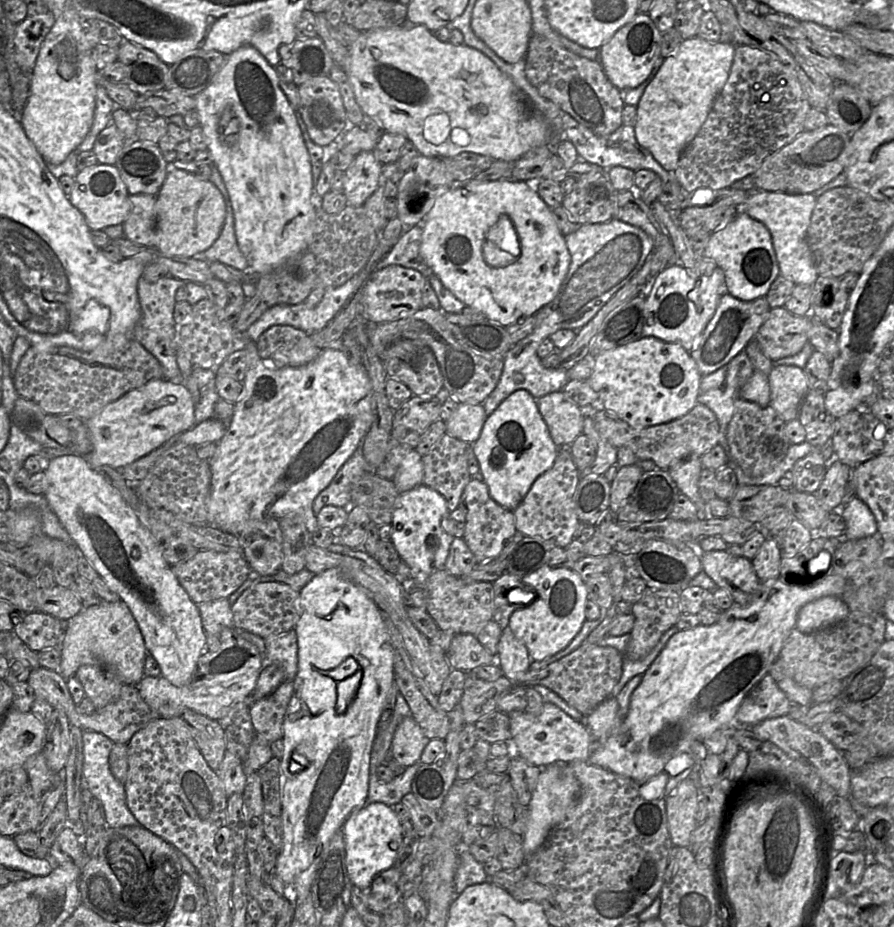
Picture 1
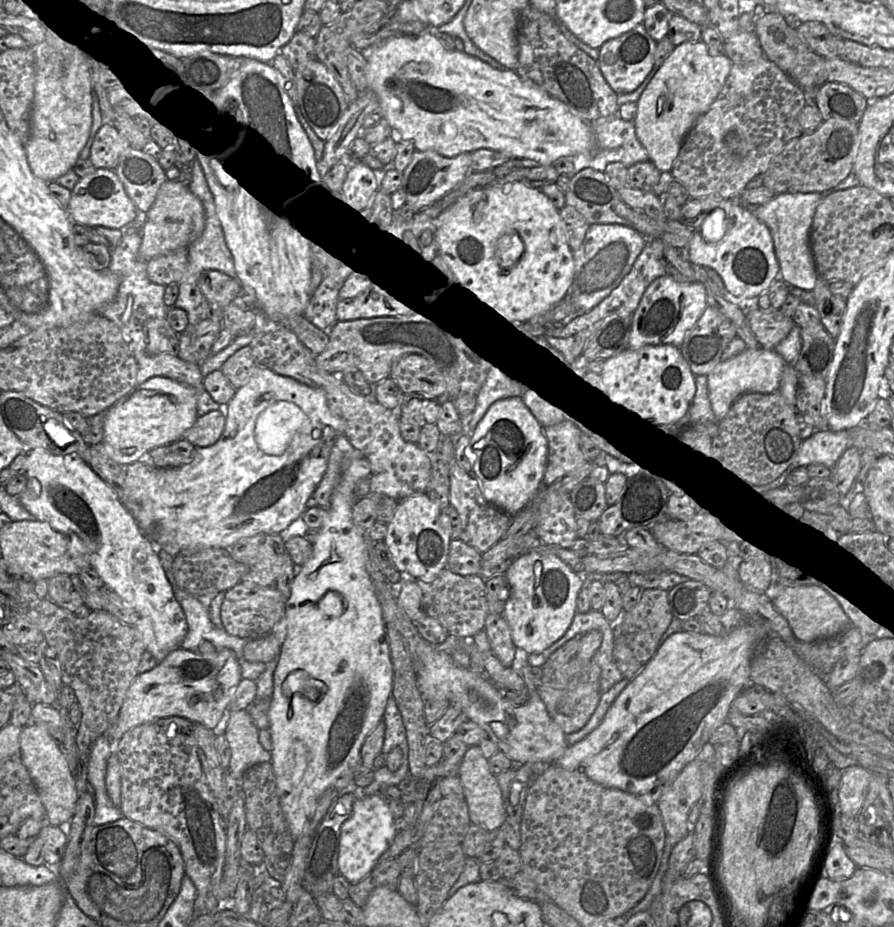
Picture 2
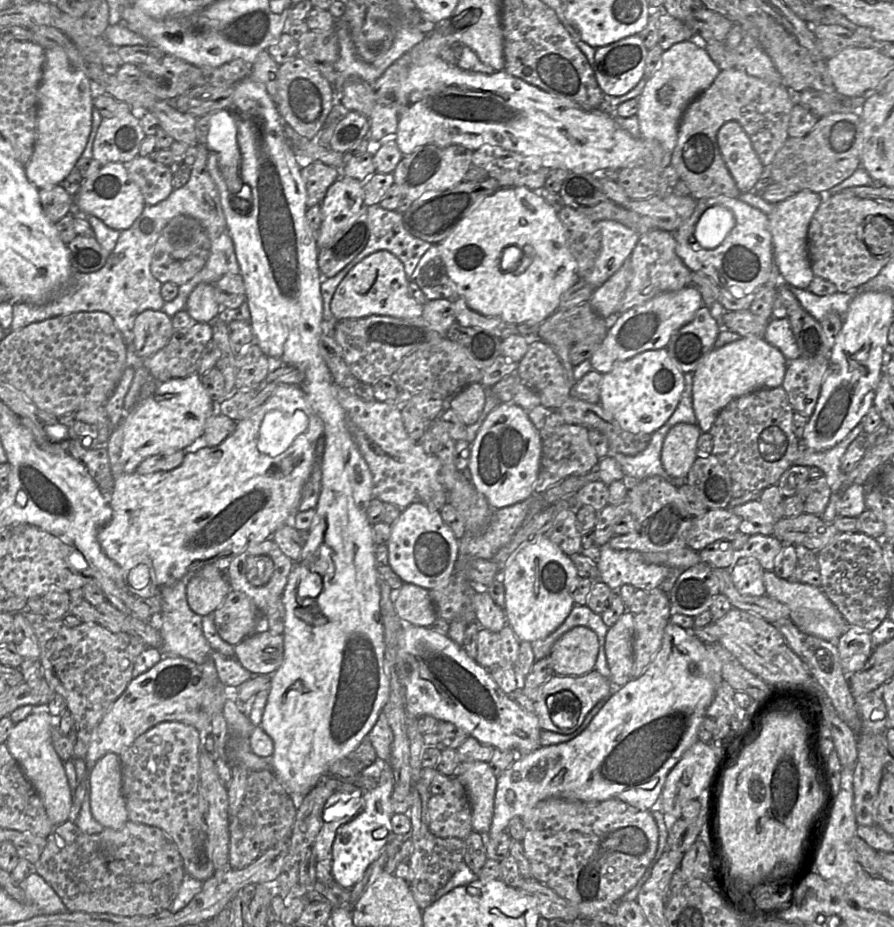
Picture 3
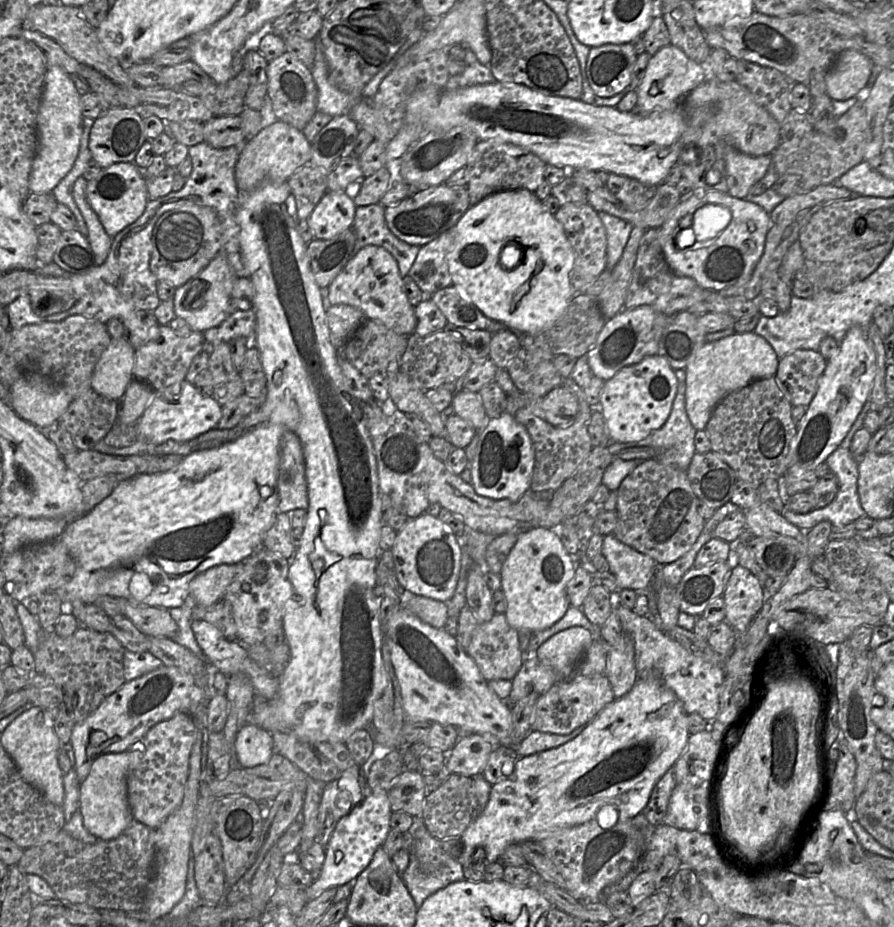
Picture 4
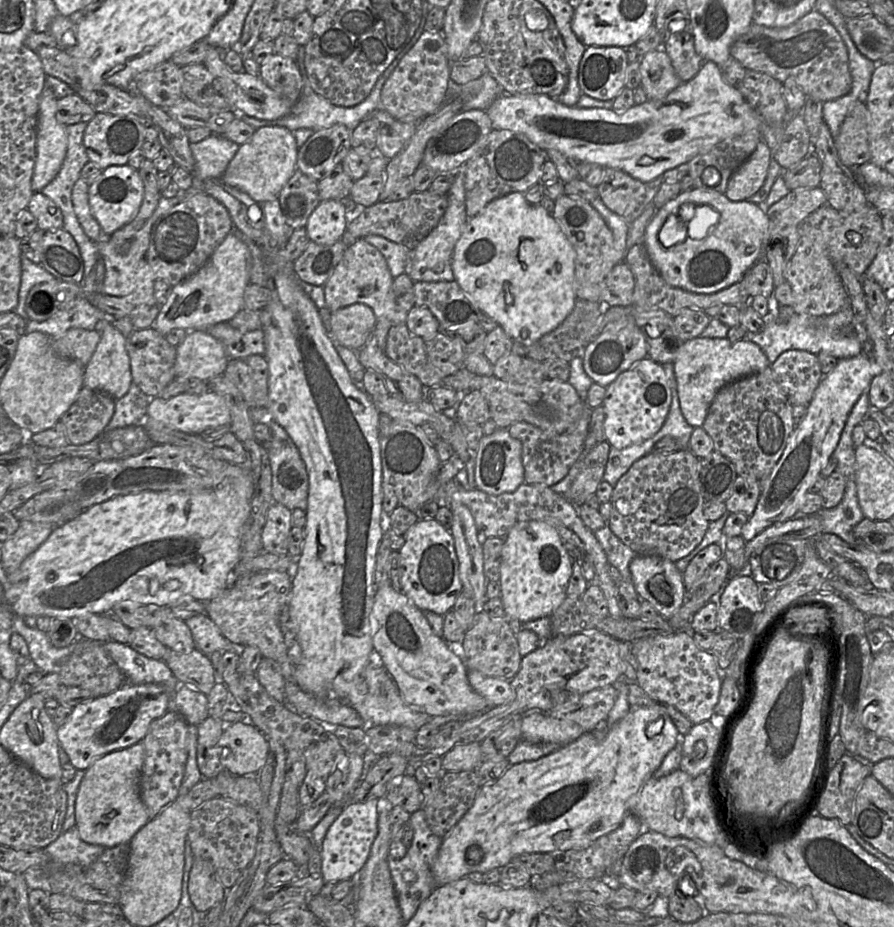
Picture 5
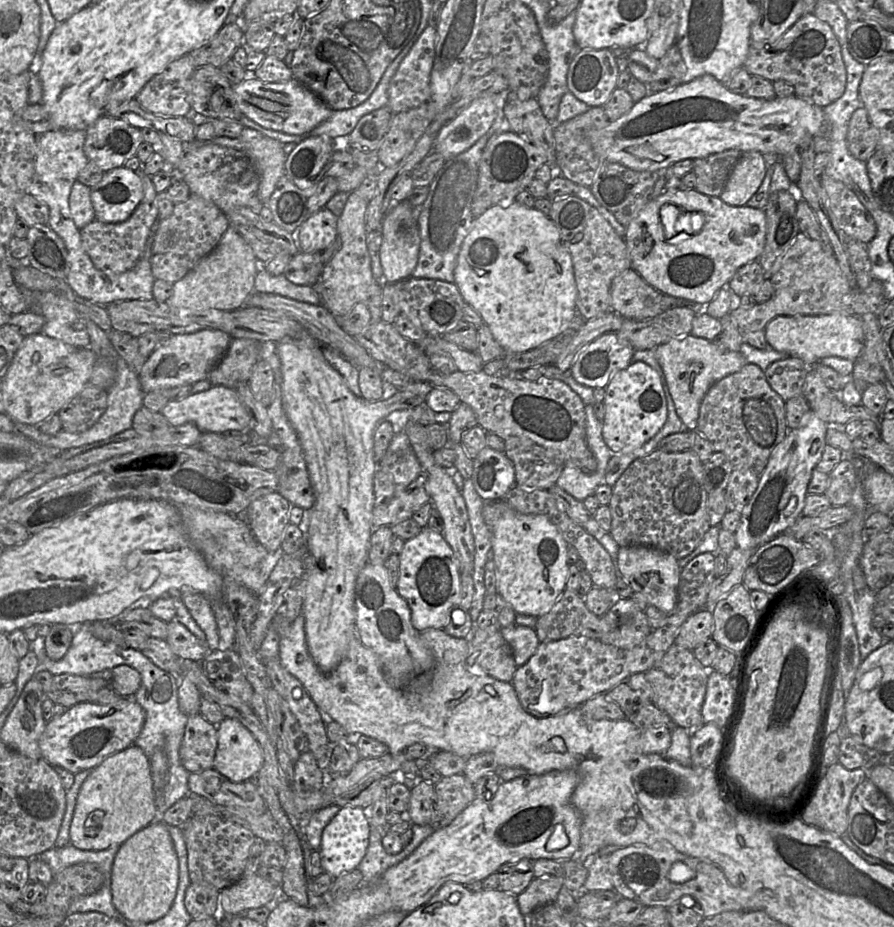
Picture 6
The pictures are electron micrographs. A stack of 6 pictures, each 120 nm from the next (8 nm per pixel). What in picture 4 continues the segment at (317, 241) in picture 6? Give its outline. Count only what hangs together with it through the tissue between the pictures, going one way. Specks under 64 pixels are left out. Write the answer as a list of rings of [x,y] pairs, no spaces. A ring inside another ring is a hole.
[[[327,191],[307,218],[314,239],[328,240],[350,229],[356,207],[345,191]]]

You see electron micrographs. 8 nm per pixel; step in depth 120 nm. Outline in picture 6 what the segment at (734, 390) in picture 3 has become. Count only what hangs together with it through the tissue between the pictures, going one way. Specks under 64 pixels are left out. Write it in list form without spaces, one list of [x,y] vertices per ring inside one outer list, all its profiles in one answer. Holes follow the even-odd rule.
[[[691,334],[661,344],[654,352],[663,370],[676,412],[688,430],[692,431],[697,430],[701,402],[710,387],[748,364],[740,351],[720,352],[711,341]]]

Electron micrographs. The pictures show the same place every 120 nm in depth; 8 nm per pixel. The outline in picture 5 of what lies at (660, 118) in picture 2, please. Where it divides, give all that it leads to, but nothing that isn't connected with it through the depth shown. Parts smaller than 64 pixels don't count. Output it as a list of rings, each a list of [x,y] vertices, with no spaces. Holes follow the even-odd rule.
[[[663,47],[643,55],[640,61],[641,87],[648,100],[660,100],[683,83]]]

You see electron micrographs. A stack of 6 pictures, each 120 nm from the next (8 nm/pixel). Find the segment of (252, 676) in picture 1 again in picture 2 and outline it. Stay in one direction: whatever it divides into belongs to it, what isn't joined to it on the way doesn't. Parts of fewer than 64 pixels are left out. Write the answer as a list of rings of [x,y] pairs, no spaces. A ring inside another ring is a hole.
[[[179,648],[154,669],[139,674],[129,687],[115,722],[106,734],[118,742],[133,727],[166,717],[183,717],[213,730],[228,712],[234,691],[242,680],[236,654],[222,648],[215,655],[203,655]]]

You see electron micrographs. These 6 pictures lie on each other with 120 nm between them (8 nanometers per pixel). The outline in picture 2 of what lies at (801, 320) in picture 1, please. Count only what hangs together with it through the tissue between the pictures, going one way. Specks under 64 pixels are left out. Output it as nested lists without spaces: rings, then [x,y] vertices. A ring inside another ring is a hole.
[[[757,308],[745,312],[752,333],[760,347],[765,349],[774,350],[796,325],[792,317],[783,315],[779,310]]]

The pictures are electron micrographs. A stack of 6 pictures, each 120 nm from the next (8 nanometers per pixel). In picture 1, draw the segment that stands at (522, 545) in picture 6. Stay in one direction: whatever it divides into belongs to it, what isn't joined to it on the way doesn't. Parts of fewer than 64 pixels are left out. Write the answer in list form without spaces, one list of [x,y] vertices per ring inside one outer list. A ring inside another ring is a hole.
[[[542,566],[522,577],[522,582],[535,593],[535,599],[527,606],[518,607],[510,616],[508,628],[527,648],[529,656],[536,661],[544,660],[566,648],[579,633],[586,619],[588,590],[581,576],[569,568]]]

